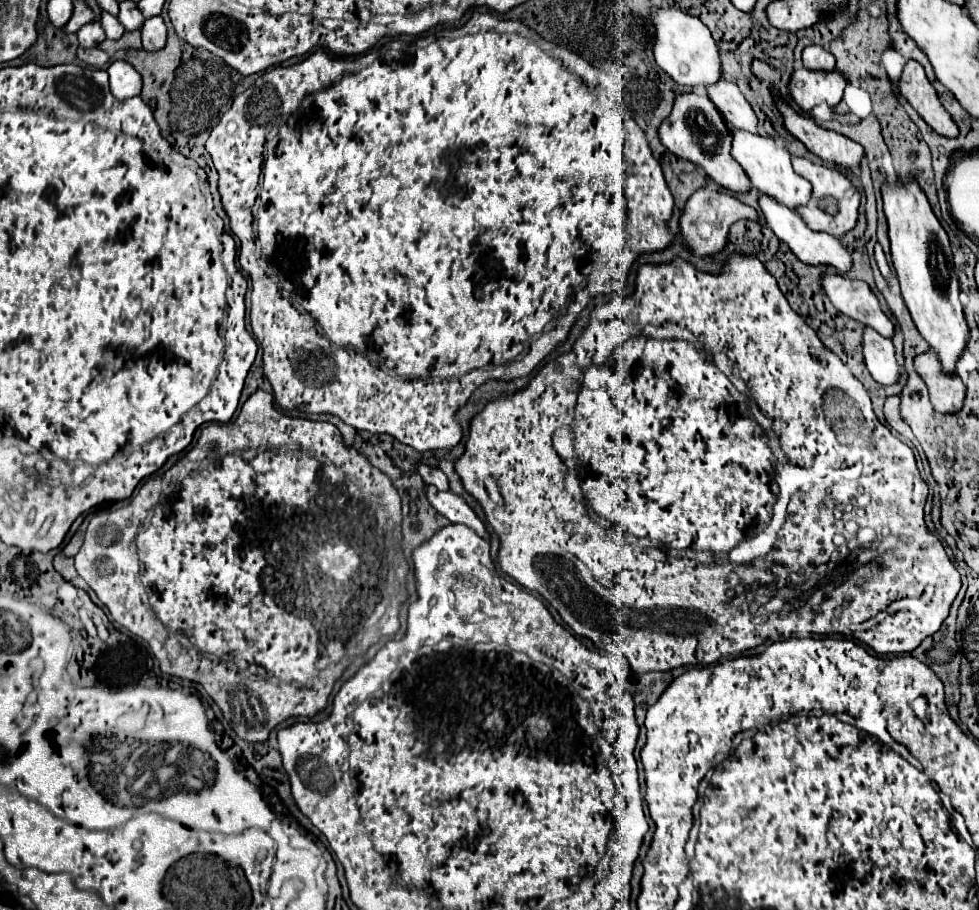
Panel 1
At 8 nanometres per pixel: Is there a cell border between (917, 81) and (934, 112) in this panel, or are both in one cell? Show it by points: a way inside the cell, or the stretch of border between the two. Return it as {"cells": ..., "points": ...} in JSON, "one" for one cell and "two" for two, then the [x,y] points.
{"cells":"one","points":[[925,97]]}

